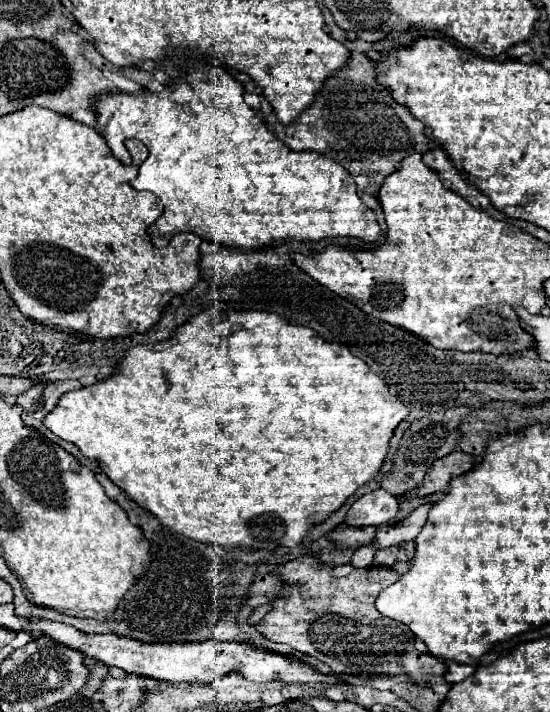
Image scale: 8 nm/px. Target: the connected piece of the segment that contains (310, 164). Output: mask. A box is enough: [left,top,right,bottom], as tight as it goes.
[96,62,380,250]

